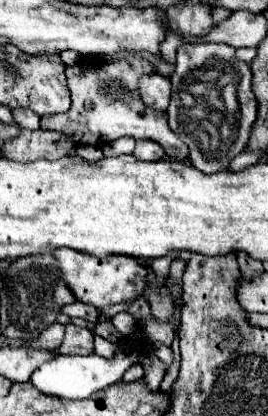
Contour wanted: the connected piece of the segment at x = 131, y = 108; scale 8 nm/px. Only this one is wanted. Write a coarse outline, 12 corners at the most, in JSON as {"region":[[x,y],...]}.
{"region":[[141,56],[69,66],[73,106],[41,116],[77,144],[123,136],[159,142],[173,160],[187,148],[149,108]]}

